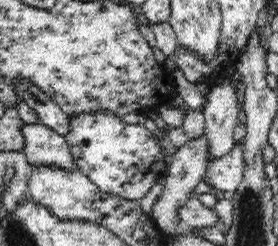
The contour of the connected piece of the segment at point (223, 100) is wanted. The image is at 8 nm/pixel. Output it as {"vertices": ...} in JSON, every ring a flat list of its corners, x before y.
{"vertices":[[224,80,213,86,207,94,203,108,205,116,205,137,208,139,208,164,228,154,235,146,234,130,238,118,236,83]]}

